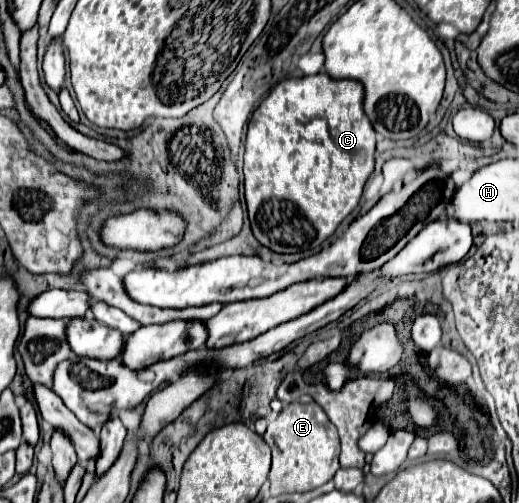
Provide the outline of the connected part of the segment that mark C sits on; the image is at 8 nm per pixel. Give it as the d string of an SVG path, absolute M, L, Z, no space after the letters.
M319 72L313 76L303 76L303 78L289 78L289 80L279 82L269 92L269 96L259 104L259 108L253 112L253 116L249 120L247 138L245 138L245 162L243 162L245 200L247 200L251 230L253 230L255 238L273 252L293 254L293 252L305 252L305 250L319 248L359 204L363 186L365 186L369 174L373 172L373 152L375 152L375 130L363 112L363 84L359 84L357 80L335 80L325 72Z

